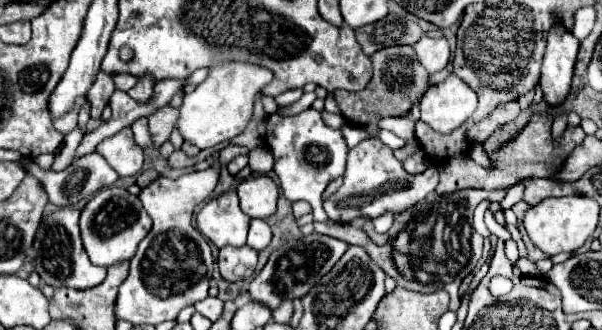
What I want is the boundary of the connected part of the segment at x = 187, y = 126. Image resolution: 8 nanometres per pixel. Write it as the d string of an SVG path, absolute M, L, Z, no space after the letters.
M231 60L229 64L209 66L207 78L191 94L185 94L183 98L181 114L177 120L179 132L199 150L211 148L219 142L227 142L239 136L253 116L255 98L261 96L261 88L271 80L273 72L269 72L269 68L261 68L261 64L243 64Z

